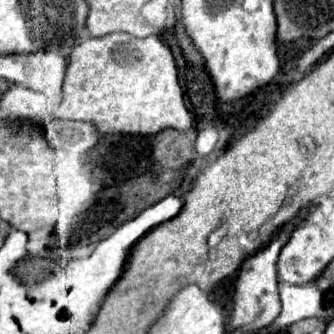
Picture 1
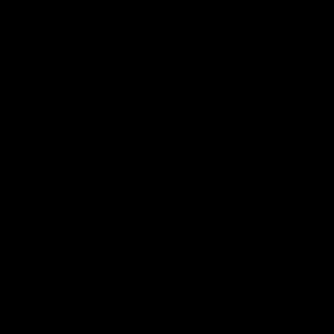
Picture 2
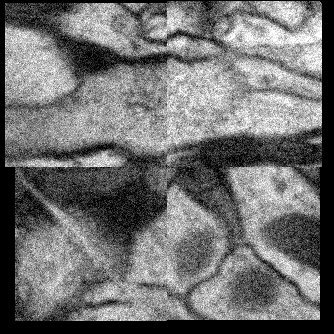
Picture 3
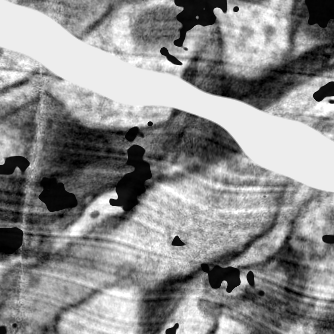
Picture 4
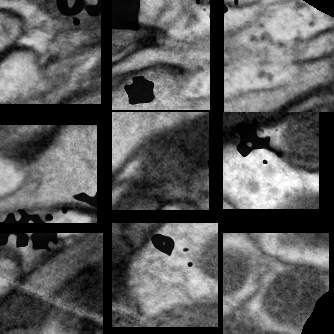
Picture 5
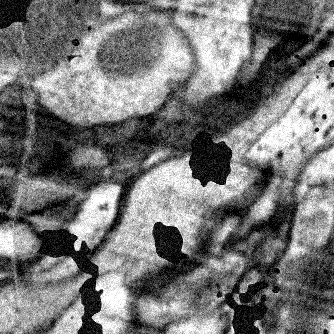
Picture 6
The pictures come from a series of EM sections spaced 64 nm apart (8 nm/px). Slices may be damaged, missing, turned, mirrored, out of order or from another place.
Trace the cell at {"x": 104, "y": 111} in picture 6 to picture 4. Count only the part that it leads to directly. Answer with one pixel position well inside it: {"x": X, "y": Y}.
{"x": 141, "y": 51}

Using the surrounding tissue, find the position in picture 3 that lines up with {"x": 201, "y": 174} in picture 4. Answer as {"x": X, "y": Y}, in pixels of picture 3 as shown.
{"x": 179, "y": 143}

